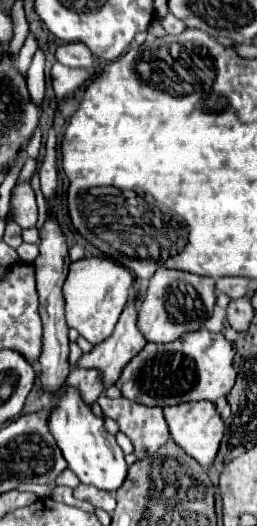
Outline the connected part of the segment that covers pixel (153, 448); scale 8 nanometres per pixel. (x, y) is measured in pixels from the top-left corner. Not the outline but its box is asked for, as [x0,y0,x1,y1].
[97,394,169,458]

